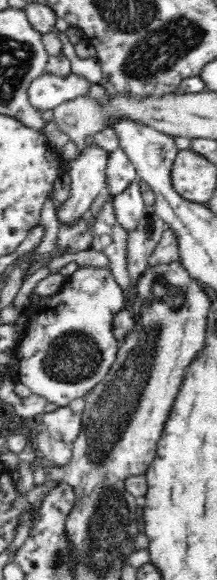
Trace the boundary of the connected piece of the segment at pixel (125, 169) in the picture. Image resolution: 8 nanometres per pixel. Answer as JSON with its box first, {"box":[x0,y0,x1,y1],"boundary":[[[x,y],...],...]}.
{"box":[106,147,138,195],"boundary":[[[121,147],[110,151],[106,175],[106,192],[113,195],[123,192],[138,176],[135,165]]]}

